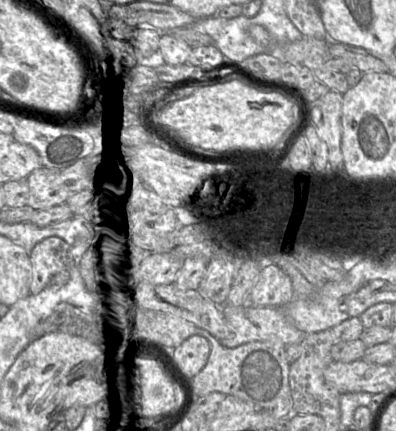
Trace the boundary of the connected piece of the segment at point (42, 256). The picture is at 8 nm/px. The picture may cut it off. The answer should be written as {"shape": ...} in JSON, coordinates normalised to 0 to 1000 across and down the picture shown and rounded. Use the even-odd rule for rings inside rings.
{"shape":[[[124,550],[73,585],[78,657],[73,682],[101,680],[121,664],[159,664],[177,645],[187,613],[177,571],[154,552]]]}

